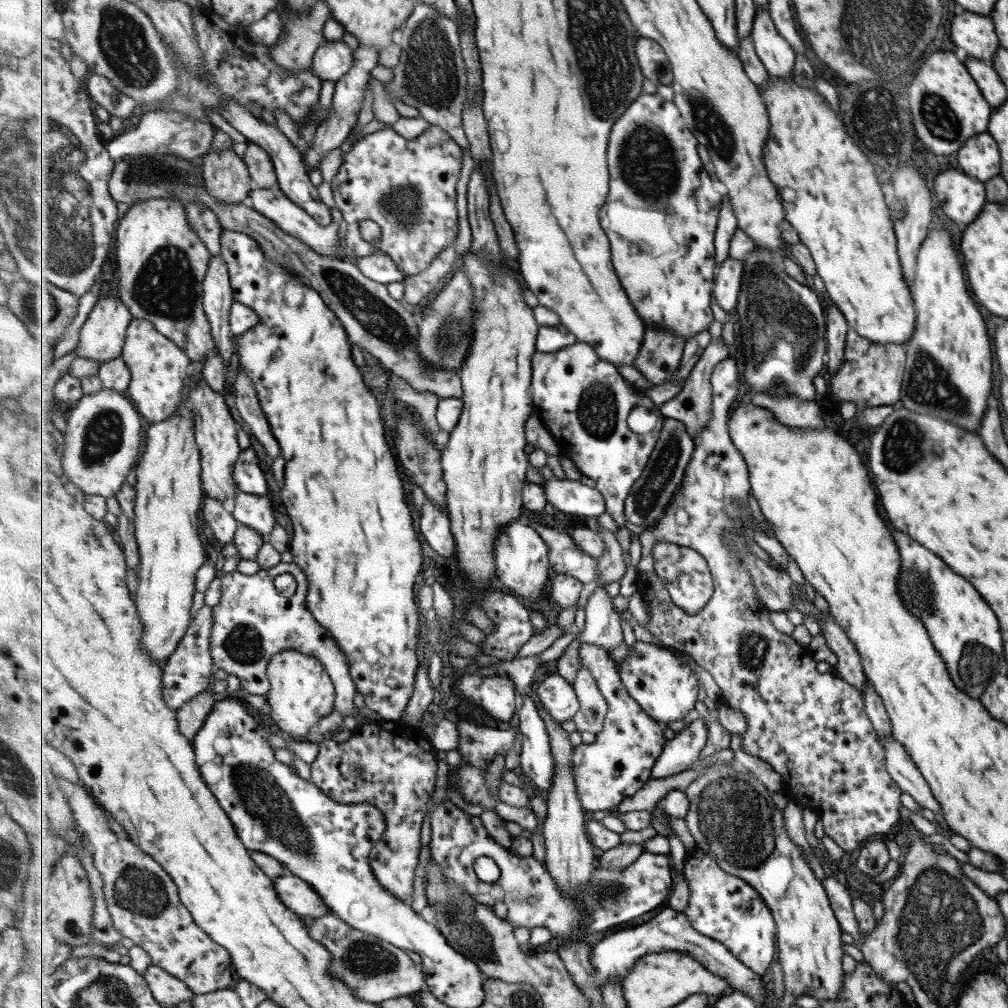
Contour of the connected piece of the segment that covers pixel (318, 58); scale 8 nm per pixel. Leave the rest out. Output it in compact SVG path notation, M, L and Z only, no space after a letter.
M325 40L315 53L311 69L322 80L337 84L352 69L354 53L342 40Z

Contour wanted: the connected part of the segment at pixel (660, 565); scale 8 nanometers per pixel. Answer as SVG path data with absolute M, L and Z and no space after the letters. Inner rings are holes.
M665 541L655 545L653 556L655 557L655 572L665 584L669 599L673 604L677 604L688 616L703 610L714 594L714 578L707 559L694 548Z

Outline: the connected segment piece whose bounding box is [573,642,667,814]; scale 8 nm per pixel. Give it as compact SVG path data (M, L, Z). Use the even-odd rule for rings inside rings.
M584 642L580 645L579 655L582 664L588 668L595 677L603 696L608 700L608 713L604 729L594 736L593 742L584 742L574 748L575 783L579 788L579 799L582 800L583 809L587 813L593 811L617 810L625 798L634 796L652 780L655 763L666 746L664 725L643 710L643 707L630 695L630 691L623 684L622 675L619 674L617 663L609 657L610 652L602 646Z

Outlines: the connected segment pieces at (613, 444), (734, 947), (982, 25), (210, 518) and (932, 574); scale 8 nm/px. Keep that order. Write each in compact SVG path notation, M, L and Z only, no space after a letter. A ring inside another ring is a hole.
M578 341L557 352L537 352L534 356L534 405L551 435L558 442L560 455L572 458L581 472L596 482L605 497L607 513L619 527L627 522L626 500L634 484L643 476L649 459L659 441L661 428L649 434L637 434L628 424L629 415L637 406L655 408L653 400L635 383L629 383L617 367L598 356L594 346Z
M693 848L683 866L691 891L685 914L691 924L701 934L722 942L743 964L766 978L767 970L777 960L778 930L773 912L759 891L740 876L721 870L704 848Z
M957 10L949 24L953 48L962 56L973 57L991 63L998 38L989 16Z
M208 497L203 505L203 514L217 541L223 544L234 542L239 522L233 512L227 512L223 508L220 500Z
M890 528L890 532L893 533L900 558L898 593L904 606L923 623L955 688L962 690L969 698L979 699L990 680L1006 668L1003 634L995 613L971 584L951 571L930 550L925 550L918 542L893 528Z

